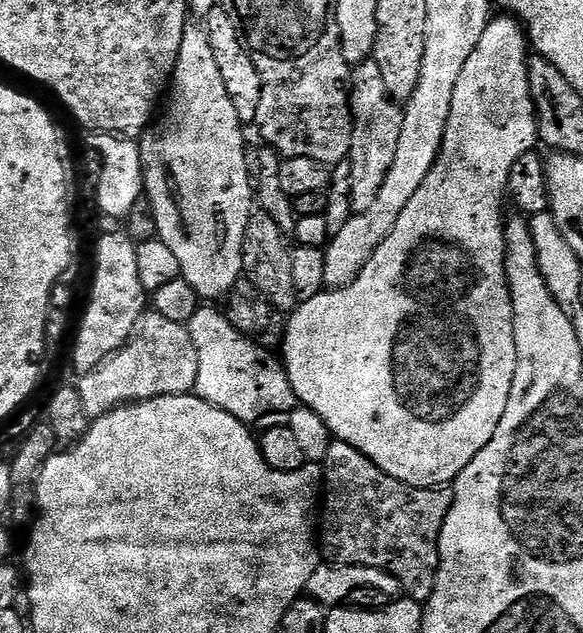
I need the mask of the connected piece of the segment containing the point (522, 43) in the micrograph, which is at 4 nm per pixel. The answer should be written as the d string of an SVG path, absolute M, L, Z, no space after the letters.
M513 16L491 17L484 28L484 36L480 36L480 44L468 56L460 77L456 80L456 88L452 91L452 112L448 112L448 124L444 132L442 150L430 174L420 184L420 192L408 200L408 208L400 212L400 220L396 220L396 228L392 228L388 241L362 265L360 276L347 286L327 288L312 300L301 303L293 311L294 322L287 321L284 326L284 341L280 346L280 354L284 359L286 375L294 383L294 394L299 403L316 412L324 421L331 435L337 441L346 442L356 448L368 460L372 460L388 476L400 480L405 486L416 488L446 488L454 479L472 464L472 460L485 448L488 440L496 436L496 428L500 424L500 416L504 416L504 408L508 408L508 396L512 396L512 380L518 367L518 353L514 339L514 313L510 299L510 285L506 279L506 228L502 218L502 198L507 197L508 176L512 172L512 164L520 160L529 150L535 149L539 141L538 117L534 115L534 101L530 95L528 84L528 39L521 22Z

